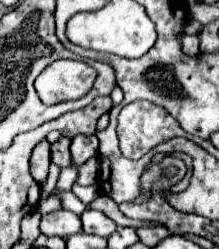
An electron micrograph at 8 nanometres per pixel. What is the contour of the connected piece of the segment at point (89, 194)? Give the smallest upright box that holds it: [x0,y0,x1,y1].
[72,183,100,205]

